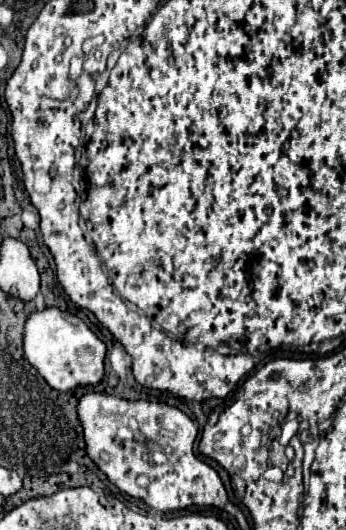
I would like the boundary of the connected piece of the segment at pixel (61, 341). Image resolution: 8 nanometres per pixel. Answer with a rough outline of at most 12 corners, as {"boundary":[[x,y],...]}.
{"boundary":[[81,318],[25,322],[25,358],[59,392],[97,386],[107,346]]}

